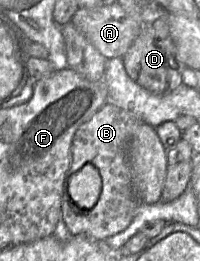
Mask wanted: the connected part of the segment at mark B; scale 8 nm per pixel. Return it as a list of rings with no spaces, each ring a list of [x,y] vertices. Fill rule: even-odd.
[[[107,101],[90,120],[83,123],[76,131],[72,140],[72,159],[67,171],[61,205],[61,220],[71,236],[85,236],[97,241],[104,241],[125,230],[132,222],[141,202],[133,188],[127,150],[131,136],[139,123],[144,122]],[[87,163],[91,163],[98,169],[102,178],[102,191],[96,205],[85,210],[79,208],[70,198],[67,181],[72,174]]]

